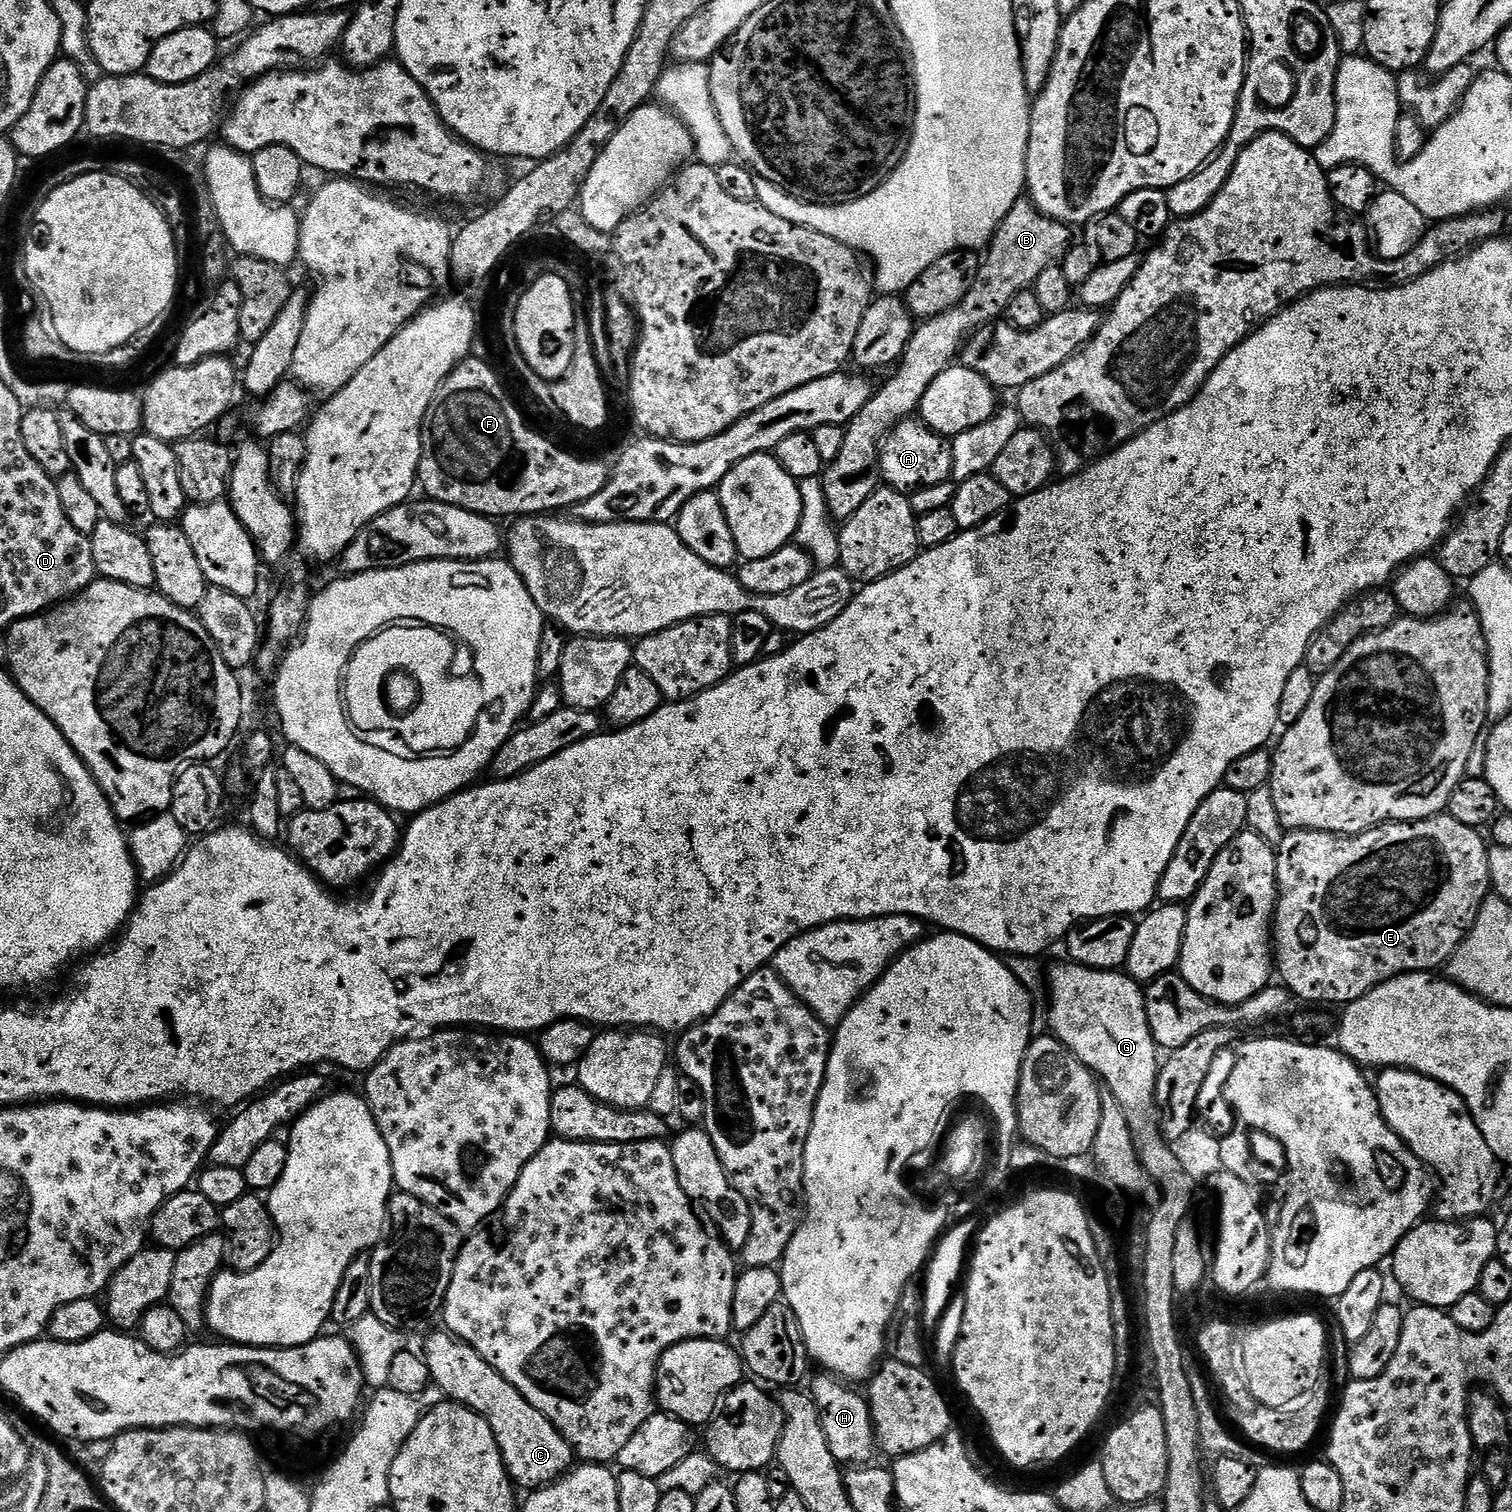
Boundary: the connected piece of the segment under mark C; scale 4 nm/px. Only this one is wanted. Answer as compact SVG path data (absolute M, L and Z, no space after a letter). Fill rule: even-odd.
M447 1330L439 1331L432 1332L425 1338L422 1349L431 1383L443 1390L449 1401L466 1406L474 1410L474 1414L486 1418L490 1430L494 1430L498 1450L513 1485L535 1490L551 1484L553 1480L559 1480L574 1464L572 1447L568 1445L564 1435L550 1422L550 1418L546 1418L546 1414L542 1414L542 1410L534 1410L534 1406L530 1406L530 1402L526 1402L526 1398L522 1398L522 1394L518 1394L518 1390L514 1390L514 1386L510 1386L510 1382L506 1382L506 1378L502 1378L502 1374L498 1374L498 1370L494 1370L490 1362L482 1358L482 1354L478 1354L478 1350L474 1350L469 1344L460 1343L459 1338Z

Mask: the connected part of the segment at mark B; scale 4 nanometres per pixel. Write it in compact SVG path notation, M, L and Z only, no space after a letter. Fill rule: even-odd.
M1027 198L1017 201L1010 214L1002 218L983 253L976 281L974 286L970 286L966 298L962 298L950 310L913 327L910 342L895 369L897 372L881 388L877 387L873 391L866 406L862 406L862 410L858 410L858 414L854 414L854 418L844 428L842 450L822 473L828 512L833 521L845 522L874 494L878 487L877 468L884 437L893 431L896 424L911 417L919 409L930 382L934 382L934 378L938 378L938 374L947 368L953 367L964 341L976 329L999 321L1006 306L1010 306L1010 298L1014 298L1014 294L1023 288L1032 288L1042 270L1052 264L1059 265L1069 248L1073 247L1072 232L1069 225L1043 216Z

